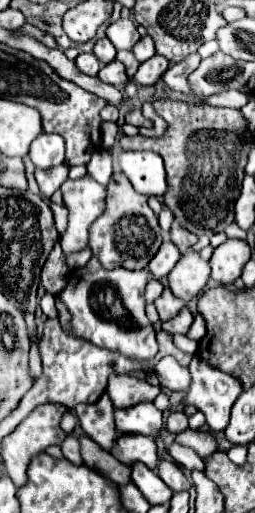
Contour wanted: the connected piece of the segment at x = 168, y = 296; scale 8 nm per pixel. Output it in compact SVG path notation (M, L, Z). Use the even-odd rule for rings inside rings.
M164 288L162 296L154 300L154 306L156 306L156 310L158 310L162 322L174 318L174 316L180 312L180 308L184 308L182 300L178 300L178 298L170 292L170 288Z

